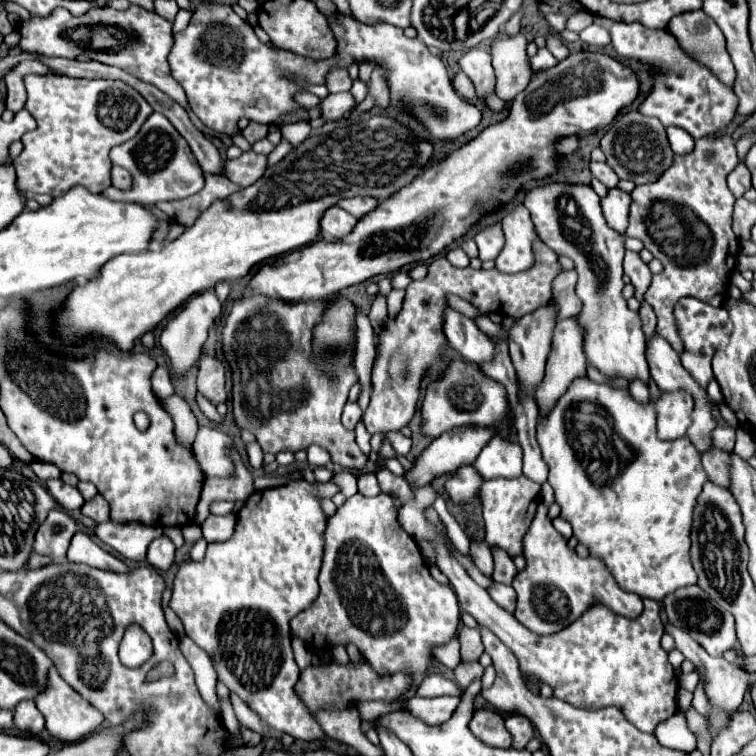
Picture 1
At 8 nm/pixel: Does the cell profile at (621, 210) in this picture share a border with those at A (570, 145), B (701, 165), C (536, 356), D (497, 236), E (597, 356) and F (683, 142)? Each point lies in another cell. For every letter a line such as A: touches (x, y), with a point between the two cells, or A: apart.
A: apart
B: touches (628, 214)
C: apart
D: apart
E: touches (607, 222)
F: apart

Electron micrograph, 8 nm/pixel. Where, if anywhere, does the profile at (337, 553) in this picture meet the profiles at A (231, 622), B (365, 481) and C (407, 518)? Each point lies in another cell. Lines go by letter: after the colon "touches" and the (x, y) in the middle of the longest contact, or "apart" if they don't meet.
A: touches (317, 579)
B: touches (368, 495)
C: touches (404, 529)

